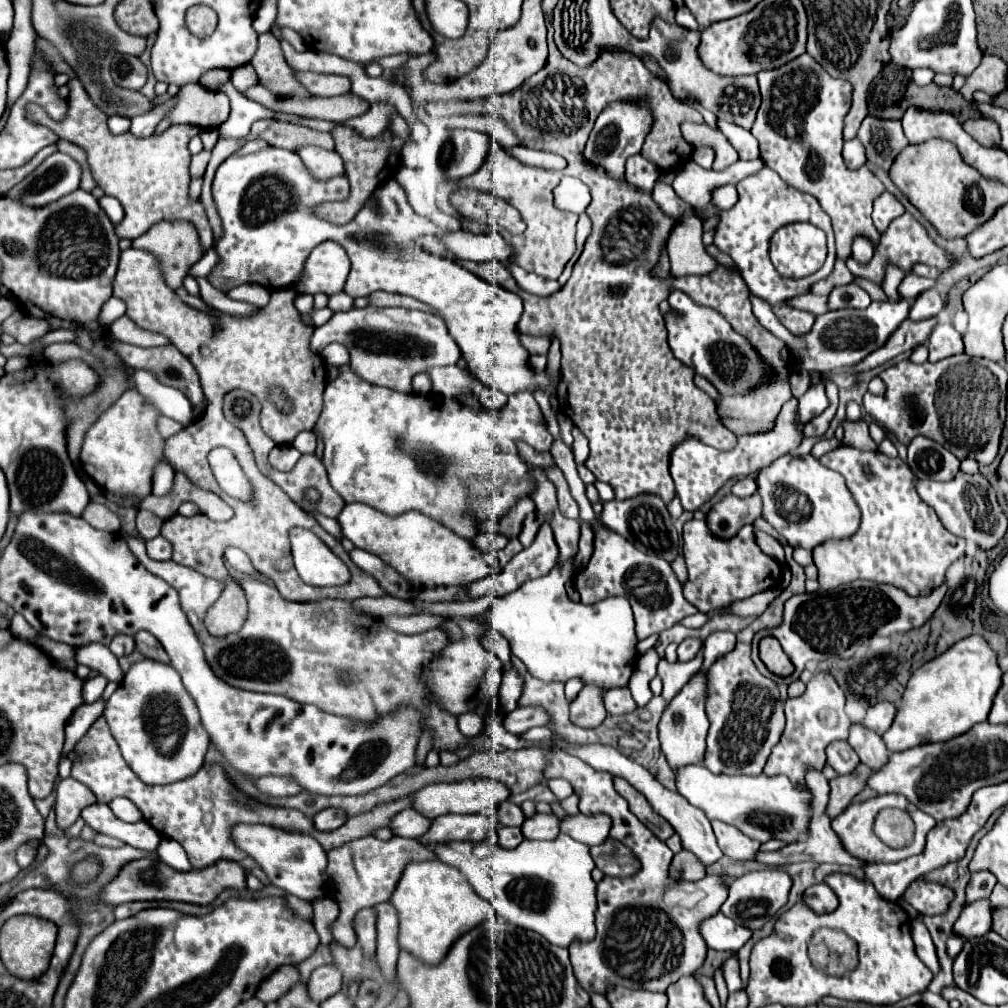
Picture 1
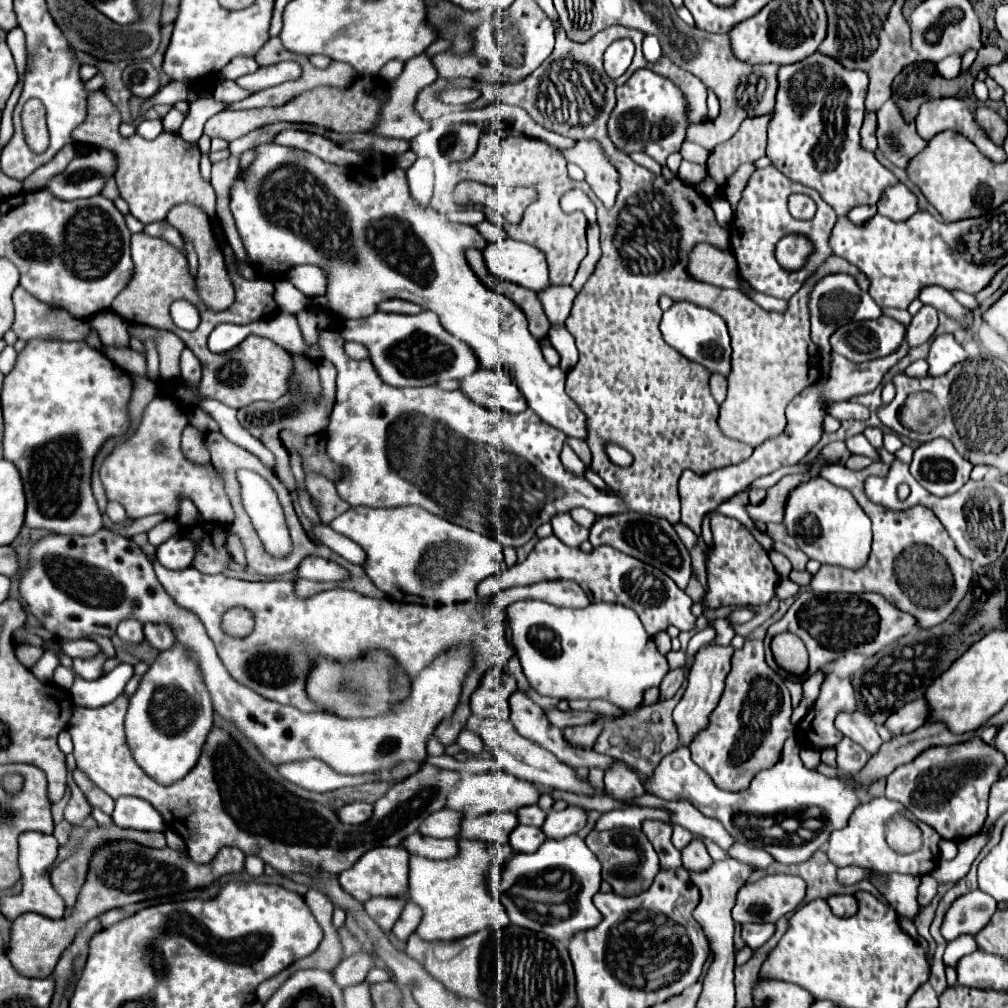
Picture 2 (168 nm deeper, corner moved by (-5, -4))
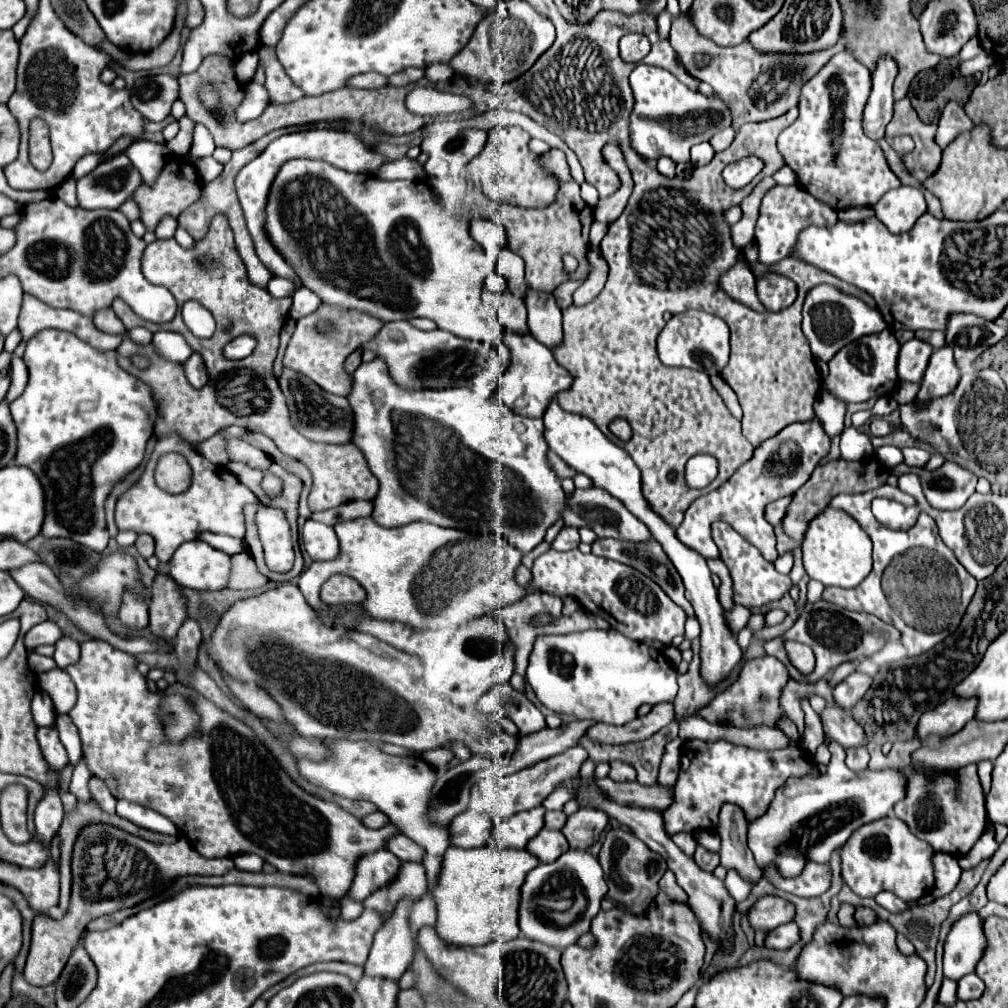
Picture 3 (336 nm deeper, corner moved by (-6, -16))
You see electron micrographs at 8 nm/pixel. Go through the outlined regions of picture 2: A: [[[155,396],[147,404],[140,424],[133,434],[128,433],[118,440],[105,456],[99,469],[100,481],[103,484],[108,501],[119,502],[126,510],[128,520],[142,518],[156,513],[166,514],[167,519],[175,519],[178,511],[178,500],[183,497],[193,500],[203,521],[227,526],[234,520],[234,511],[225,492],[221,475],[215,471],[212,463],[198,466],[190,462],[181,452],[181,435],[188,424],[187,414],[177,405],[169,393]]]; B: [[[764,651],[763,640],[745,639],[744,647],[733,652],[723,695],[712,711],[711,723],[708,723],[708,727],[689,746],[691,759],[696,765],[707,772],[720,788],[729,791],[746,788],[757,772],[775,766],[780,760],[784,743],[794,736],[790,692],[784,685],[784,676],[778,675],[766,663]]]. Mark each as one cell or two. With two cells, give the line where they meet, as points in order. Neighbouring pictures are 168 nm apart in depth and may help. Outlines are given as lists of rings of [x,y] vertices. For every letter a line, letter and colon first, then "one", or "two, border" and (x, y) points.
A: one
B: one

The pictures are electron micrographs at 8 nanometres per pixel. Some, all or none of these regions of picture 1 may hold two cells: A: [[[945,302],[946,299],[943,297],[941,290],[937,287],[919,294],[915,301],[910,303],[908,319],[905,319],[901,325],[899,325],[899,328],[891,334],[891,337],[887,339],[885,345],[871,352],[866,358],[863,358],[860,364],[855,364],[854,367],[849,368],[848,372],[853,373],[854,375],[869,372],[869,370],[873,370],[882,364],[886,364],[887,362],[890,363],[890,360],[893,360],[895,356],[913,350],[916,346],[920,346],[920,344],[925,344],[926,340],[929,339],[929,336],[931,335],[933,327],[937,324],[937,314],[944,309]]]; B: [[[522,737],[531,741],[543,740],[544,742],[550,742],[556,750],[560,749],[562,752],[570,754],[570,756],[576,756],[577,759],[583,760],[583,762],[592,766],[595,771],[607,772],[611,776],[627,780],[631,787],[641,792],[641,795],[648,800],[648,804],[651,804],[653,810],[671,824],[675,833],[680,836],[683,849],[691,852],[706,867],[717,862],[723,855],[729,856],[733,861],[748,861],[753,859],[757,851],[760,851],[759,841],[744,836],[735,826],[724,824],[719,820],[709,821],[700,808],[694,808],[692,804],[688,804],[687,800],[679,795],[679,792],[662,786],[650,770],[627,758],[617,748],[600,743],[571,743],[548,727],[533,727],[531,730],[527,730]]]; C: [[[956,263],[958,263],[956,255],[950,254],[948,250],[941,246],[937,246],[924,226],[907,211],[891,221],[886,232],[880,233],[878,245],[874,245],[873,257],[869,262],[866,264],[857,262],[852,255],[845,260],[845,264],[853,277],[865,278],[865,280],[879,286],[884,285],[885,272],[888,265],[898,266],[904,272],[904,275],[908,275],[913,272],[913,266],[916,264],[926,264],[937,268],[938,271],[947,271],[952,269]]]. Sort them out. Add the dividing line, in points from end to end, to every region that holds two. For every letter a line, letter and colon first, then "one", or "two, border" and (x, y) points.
A: two, border (936, 317), (933, 316), (918, 321), (907, 319)
B: two, border (710, 821), (716, 844), (724, 854)
C: one

